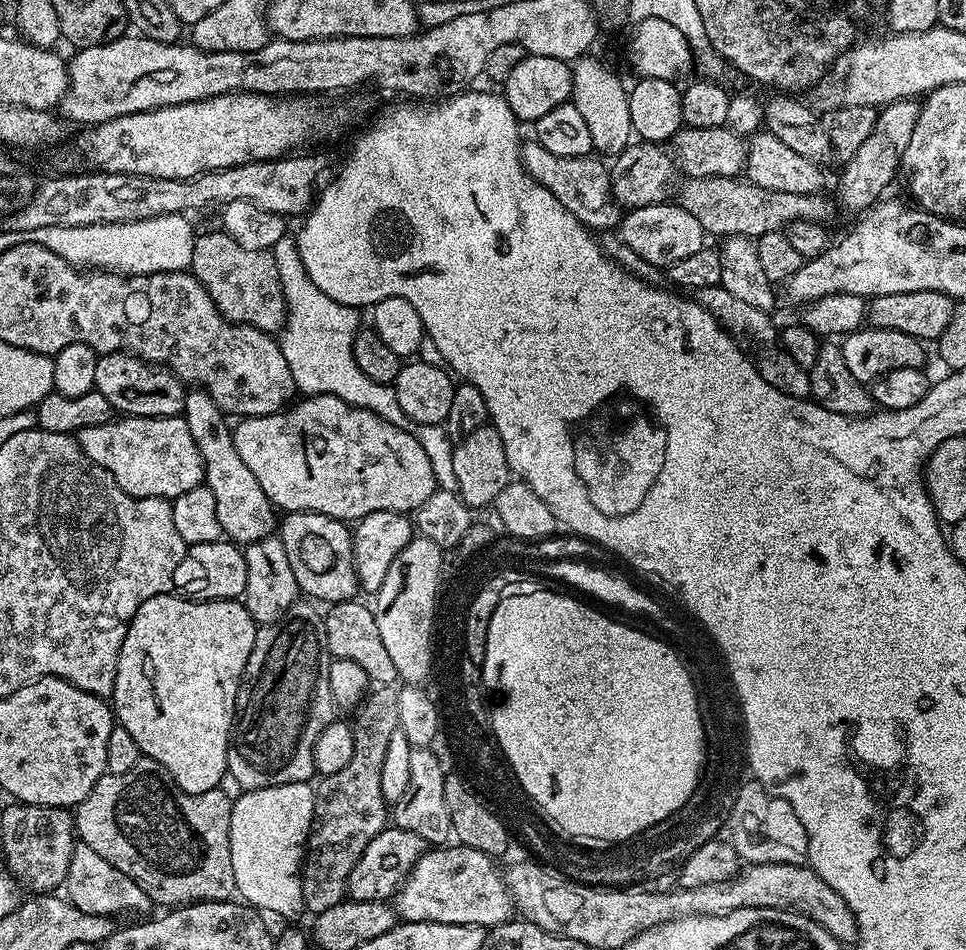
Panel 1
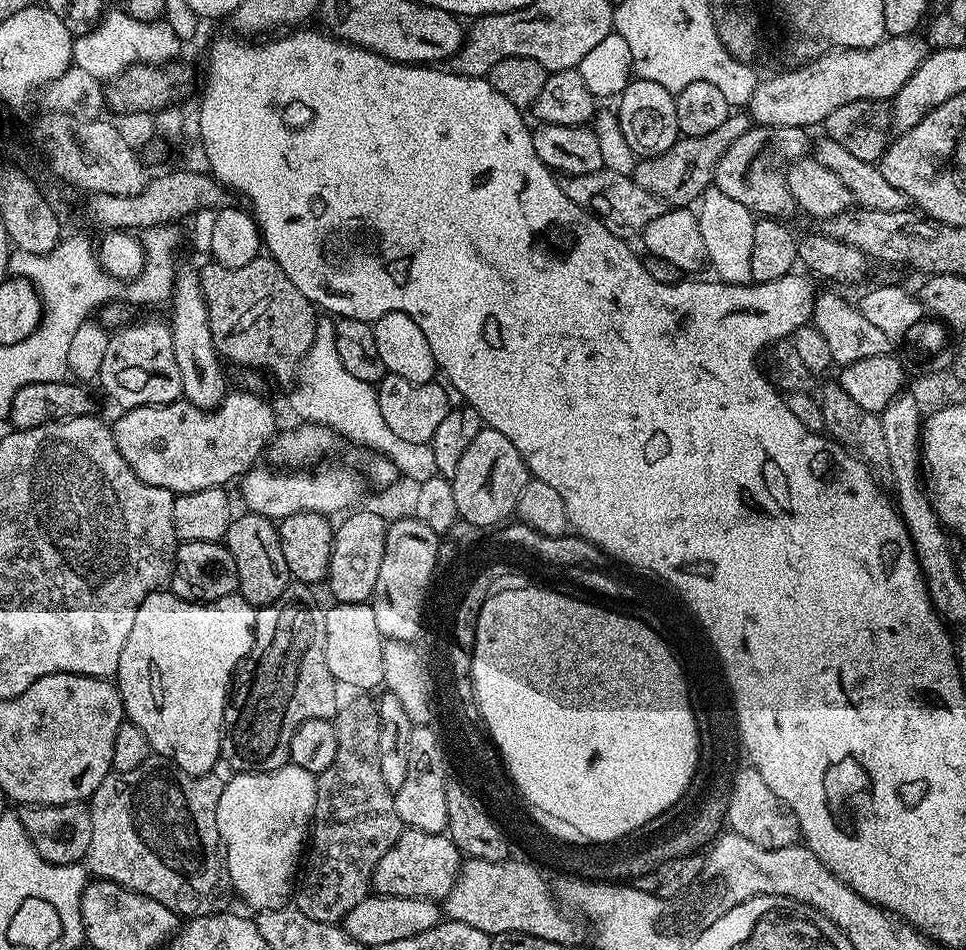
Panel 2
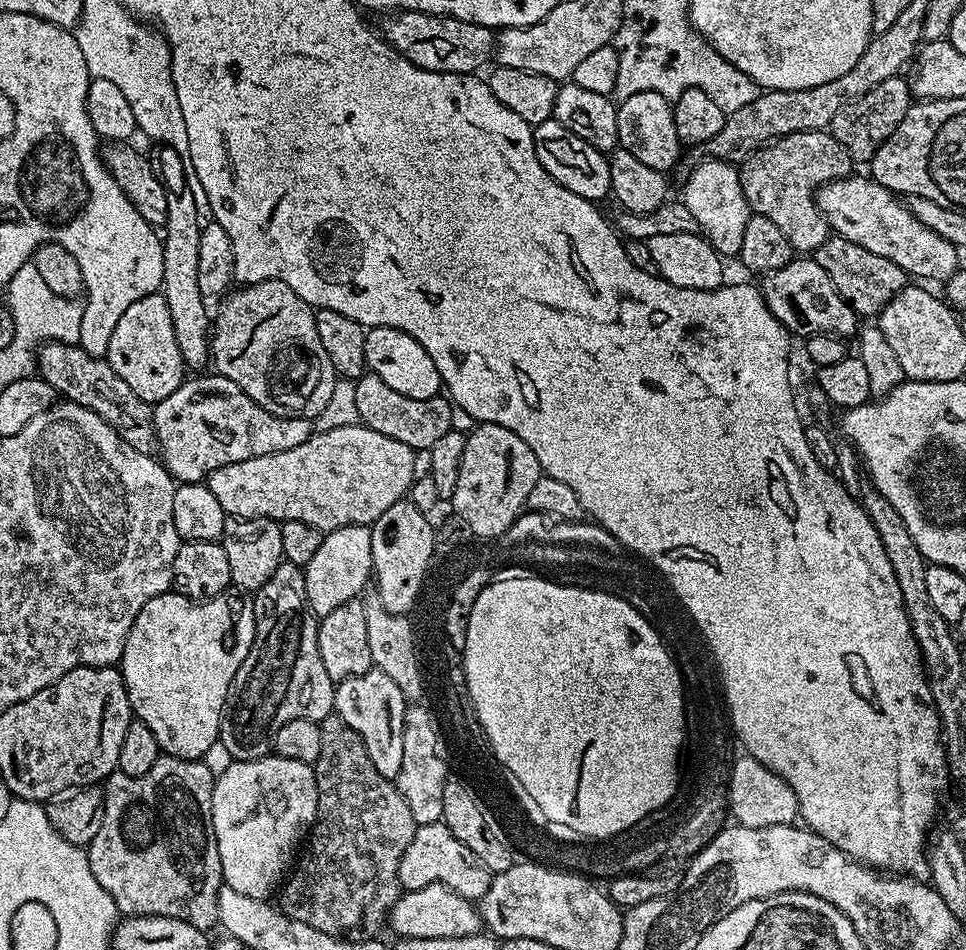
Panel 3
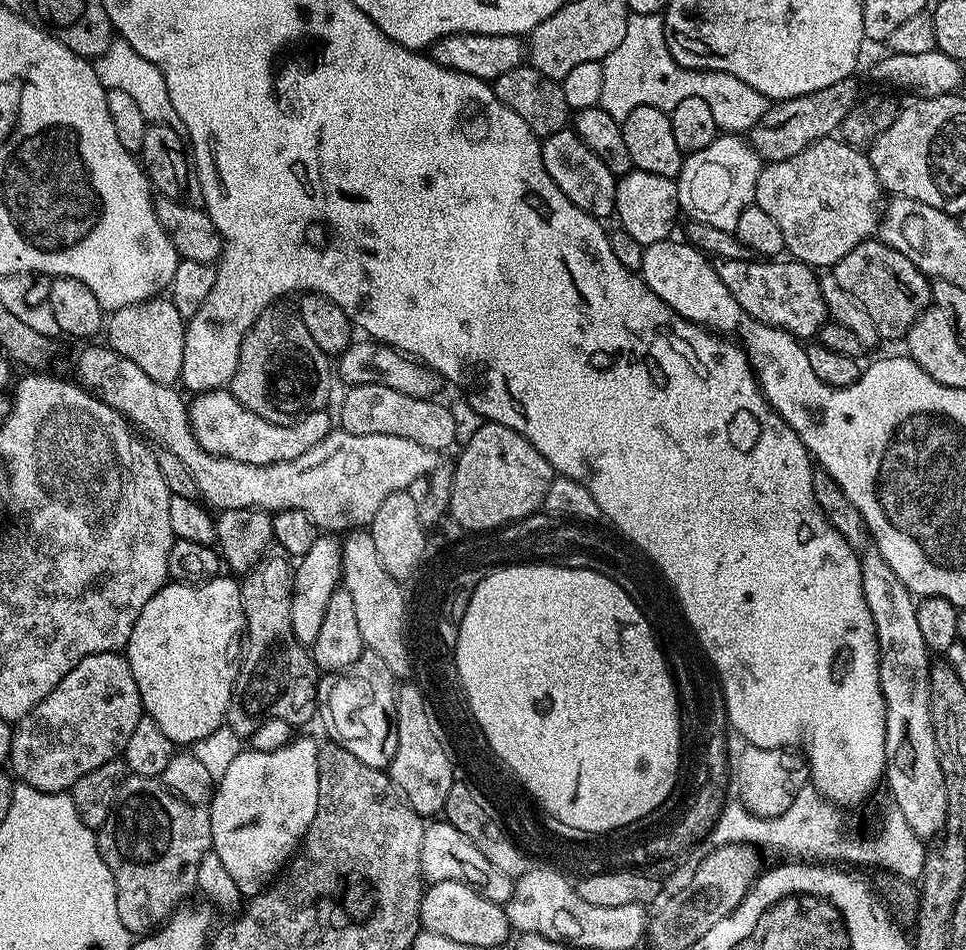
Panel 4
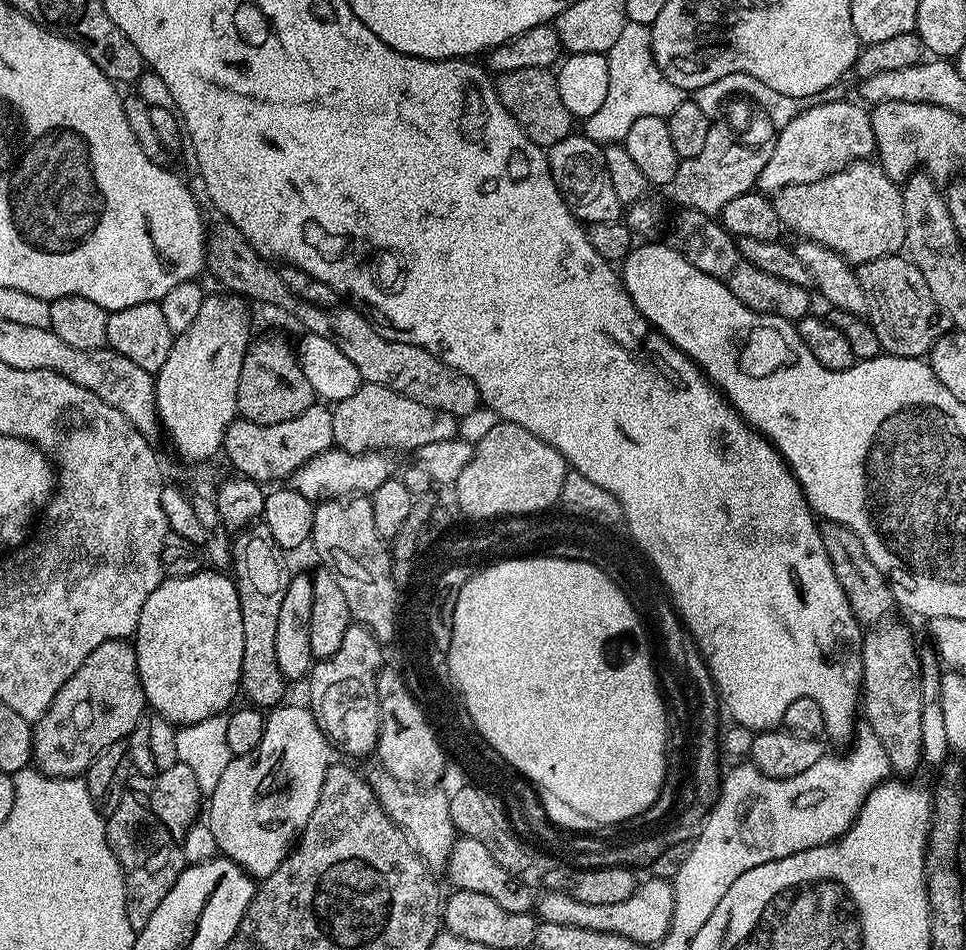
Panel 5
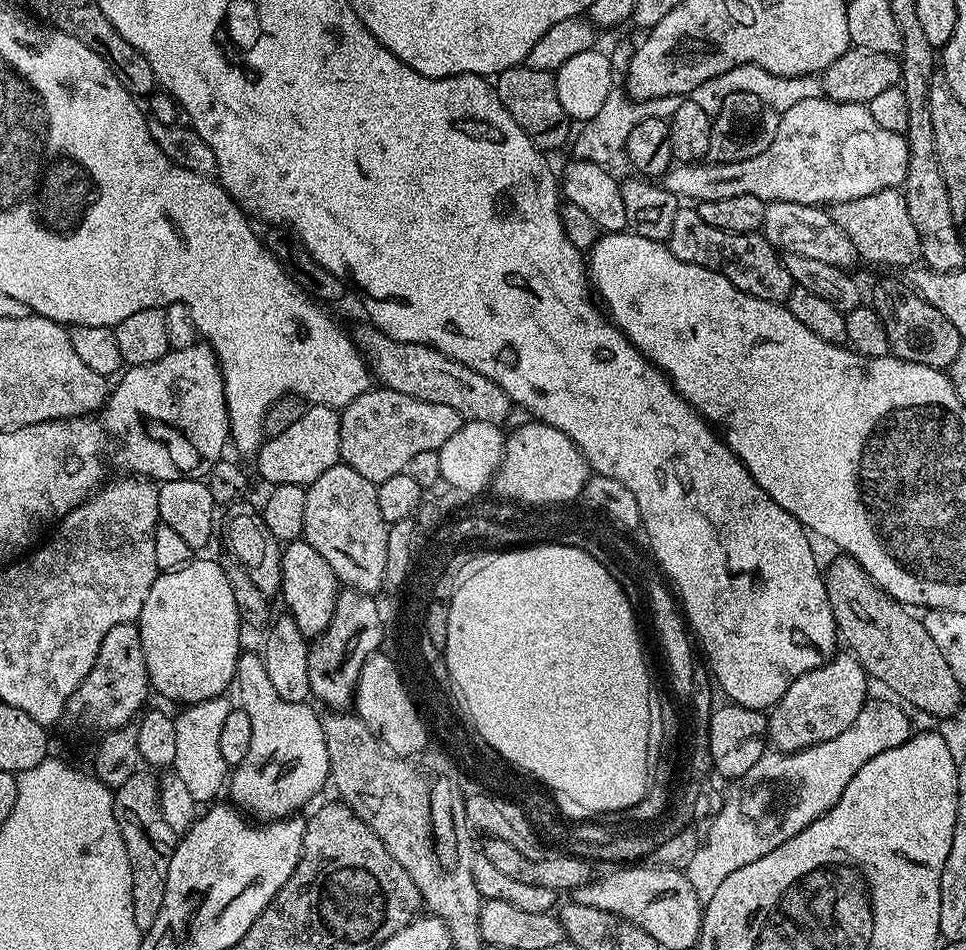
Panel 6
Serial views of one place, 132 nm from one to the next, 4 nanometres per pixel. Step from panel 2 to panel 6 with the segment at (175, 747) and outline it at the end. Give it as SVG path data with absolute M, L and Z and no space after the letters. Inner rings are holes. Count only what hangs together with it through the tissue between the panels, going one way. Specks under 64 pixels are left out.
M194 558L173 572L160 572L146 602L142 602L142 614L138 621L142 650L146 658L148 683L160 696L177 700L177 705L187 706L206 702L210 698L225 695L233 687L238 658L242 651L240 628L242 621L238 606L234 606L234 593L226 579L223 563Z

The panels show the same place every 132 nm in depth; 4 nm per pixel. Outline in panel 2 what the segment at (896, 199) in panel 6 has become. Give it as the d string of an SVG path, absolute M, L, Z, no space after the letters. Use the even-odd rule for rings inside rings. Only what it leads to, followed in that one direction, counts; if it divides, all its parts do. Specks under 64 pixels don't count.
M754 126L750 130L746 130L746 134L742 134L742 138L738 138L738 142L734 142L730 146L730 150L726 150L726 154L722 154L722 158L718 162L716 167L716 173L714 175L714 187L718 190L722 190L722 194L728 195L730 198L734 198L734 202L742 202L742 206L746 206L757 217L760 218L788 218L791 212L794 212L794 201L790 194L790 186L788 185L788 178L786 175L786 169L789 164L795 164L797 160L803 160L809 155L810 152L810 140L808 144L809 133L802 128L791 128L790 126Z

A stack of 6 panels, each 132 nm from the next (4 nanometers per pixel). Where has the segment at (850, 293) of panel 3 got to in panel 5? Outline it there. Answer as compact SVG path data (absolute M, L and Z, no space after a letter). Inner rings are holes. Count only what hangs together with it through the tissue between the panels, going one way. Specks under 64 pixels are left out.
M900 254L874 258L859 265L858 275L862 290L866 290L866 319L874 334L878 334L881 349L889 356L927 357L946 328L940 325L942 313L930 294L930 286L926 286L926 278L922 278L911 260Z

